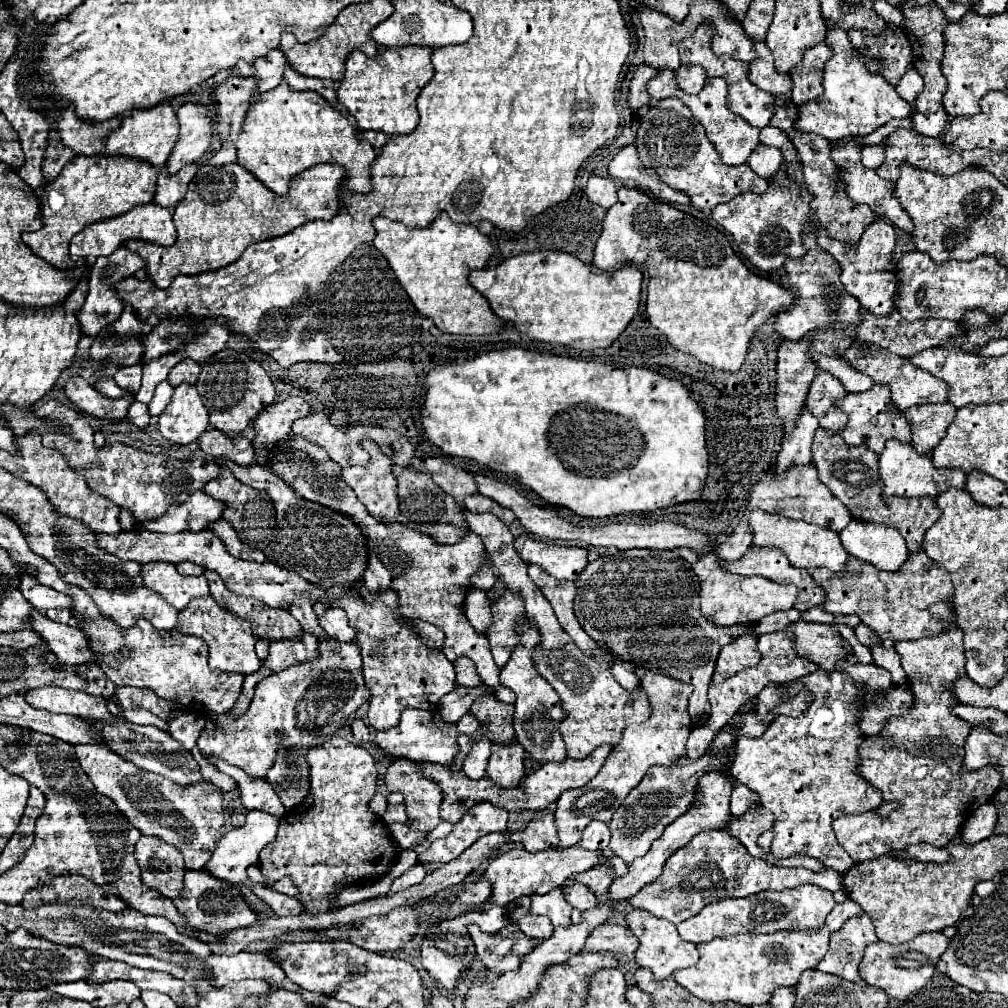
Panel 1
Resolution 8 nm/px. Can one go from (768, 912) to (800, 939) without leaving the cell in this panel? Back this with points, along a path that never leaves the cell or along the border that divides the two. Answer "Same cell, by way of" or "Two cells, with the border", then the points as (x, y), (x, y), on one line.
Two cells, with the border (696, 945), (701, 942), (708, 942), (716, 937), (737, 934), (772, 934), (781, 930), (820, 931), (836, 903)

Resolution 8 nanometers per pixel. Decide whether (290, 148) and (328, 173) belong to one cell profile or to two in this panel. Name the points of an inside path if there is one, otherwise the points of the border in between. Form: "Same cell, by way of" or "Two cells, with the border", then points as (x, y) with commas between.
Two cells, with the border (287, 194), (289, 182), (296, 175), (317, 164), (326, 163), (338, 164), (345, 169), (346, 174), (340, 185), (341, 192)

